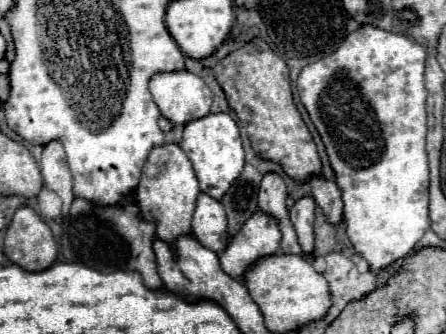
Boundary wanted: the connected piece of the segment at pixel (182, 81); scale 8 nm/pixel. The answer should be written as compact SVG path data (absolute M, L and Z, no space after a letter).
M188 70L158 72L150 78L148 86L162 116L166 116L174 124L186 124L210 112L210 88L200 76Z

